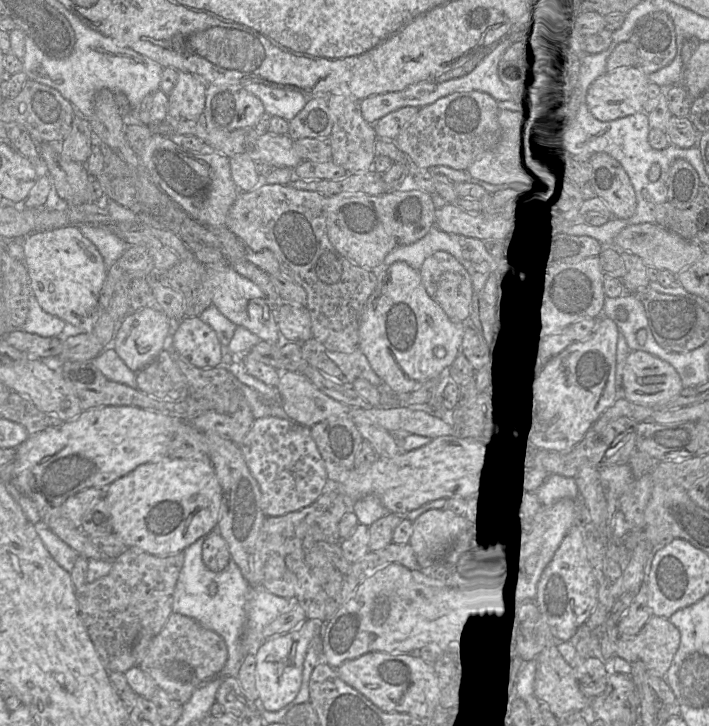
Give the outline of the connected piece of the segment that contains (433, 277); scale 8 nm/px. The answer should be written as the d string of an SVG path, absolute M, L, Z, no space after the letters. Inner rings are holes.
M436 251L424 260L419 274L426 292L441 306L449 319L469 324L473 284L469 273L459 261L448 252Z

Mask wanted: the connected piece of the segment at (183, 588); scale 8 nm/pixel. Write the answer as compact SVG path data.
M204 537L199 538L183 551L184 562L173 594L172 611L194 619L205 629L214 631L223 638L228 659L218 675L221 678L225 674L238 674L239 660L248 655L242 653L245 624L262 632L265 626L290 611L298 601L274 595L262 585L250 586L231 558L222 571L211 571L202 560L203 540Z

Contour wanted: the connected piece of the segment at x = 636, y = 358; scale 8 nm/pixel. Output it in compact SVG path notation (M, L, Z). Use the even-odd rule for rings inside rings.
M630 351L622 373L621 397L645 406L665 406L684 389L677 371L643 351Z

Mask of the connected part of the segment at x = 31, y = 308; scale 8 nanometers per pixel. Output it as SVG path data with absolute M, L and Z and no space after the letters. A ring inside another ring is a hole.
M31 290L29 297L28 316L24 325L22 326L22 330L27 333L36 334L46 338L58 337L63 332L65 325L66 322L64 322L62 319L48 314L42 310Z

